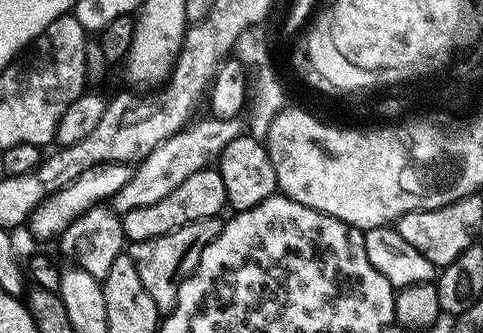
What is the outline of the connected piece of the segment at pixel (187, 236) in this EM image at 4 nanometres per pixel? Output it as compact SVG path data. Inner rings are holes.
M221 216L203 218L199 222L187 222L187 226L179 226L179 230L171 234L150 240L135 240L128 245L127 251L135 262L135 270L139 270L139 278L151 302L155 302L158 313L168 314L175 310L179 286L183 286L185 279L197 269L203 250L221 233L222 223Z

